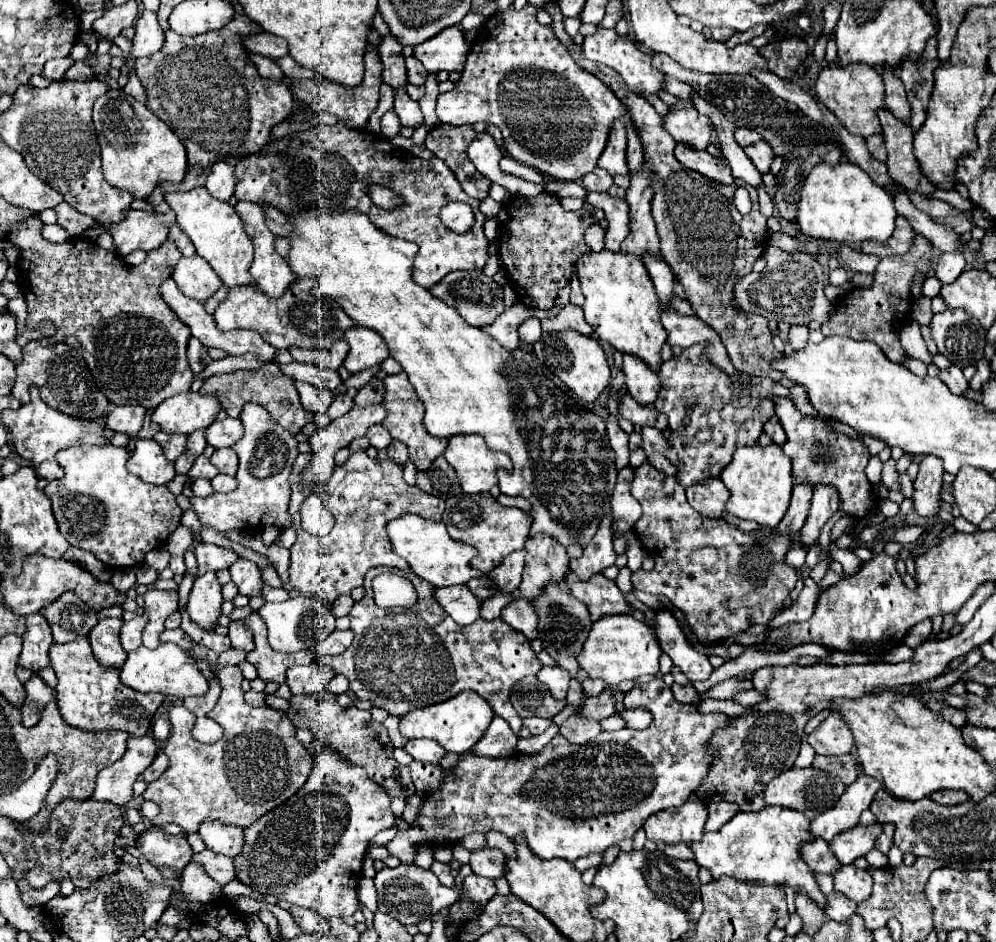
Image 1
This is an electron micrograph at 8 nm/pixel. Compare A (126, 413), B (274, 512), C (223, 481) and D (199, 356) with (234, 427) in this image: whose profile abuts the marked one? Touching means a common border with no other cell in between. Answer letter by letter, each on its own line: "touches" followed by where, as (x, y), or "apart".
A: apart
B: touches (242, 433)
C: apart
D: apart

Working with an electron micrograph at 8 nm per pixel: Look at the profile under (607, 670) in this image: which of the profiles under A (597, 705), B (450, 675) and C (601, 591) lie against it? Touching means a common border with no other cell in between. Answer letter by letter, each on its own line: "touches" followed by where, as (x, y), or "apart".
A: touches (620, 682)
B: apart
C: touches (621, 614)

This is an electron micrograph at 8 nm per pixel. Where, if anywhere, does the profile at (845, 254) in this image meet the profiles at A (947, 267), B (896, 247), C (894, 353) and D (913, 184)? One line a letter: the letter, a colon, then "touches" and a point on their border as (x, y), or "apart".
A: apart
B: touches (868, 253)
C: touches (877, 266)
D: apart

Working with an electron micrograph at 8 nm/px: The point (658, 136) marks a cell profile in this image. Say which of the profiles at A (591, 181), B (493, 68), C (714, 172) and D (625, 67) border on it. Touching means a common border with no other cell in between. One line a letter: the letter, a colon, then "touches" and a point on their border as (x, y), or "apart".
A: apart
B: touches (588, 70)
C: touches (696, 171)
D: touches (610, 68)

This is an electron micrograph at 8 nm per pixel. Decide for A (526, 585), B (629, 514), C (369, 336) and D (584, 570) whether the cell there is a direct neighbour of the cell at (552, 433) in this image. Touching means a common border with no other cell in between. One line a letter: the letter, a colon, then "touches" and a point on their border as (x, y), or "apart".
A: touches (551, 536)
B: touches (612, 491)
C: touches (378, 334)
D: touches (597, 528)

